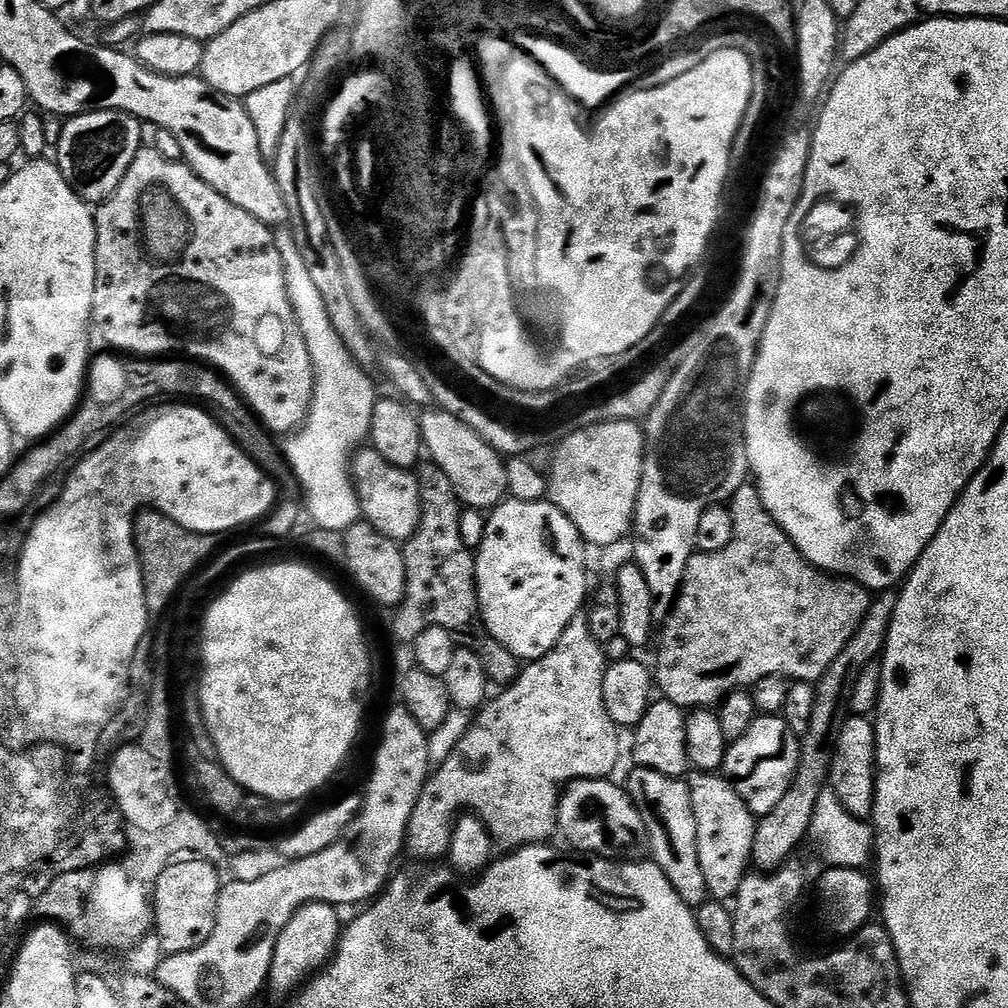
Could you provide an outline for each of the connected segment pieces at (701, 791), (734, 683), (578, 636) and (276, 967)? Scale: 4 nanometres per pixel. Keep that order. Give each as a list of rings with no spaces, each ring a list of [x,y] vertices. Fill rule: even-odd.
[[[696,774],[693,777],[690,787],[696,815],[698,862],[702,862],[702,875],[706,878],[709,897],[728,902],[735,897],[745,876],[749,875],[758,820],[723,775]]]
[[[744,483],[731,498],[730,507],[734,518],[734,538],[730,538],[730,546],[717,552],[697,551],[688,560],[684,571],[684,582],[680,586],[675,604],[672,605],[668,619],[663,621],[664,637],[660,640],[660,653],[656,656],[654,664],[654,680],[662,691],[663,699],[677,704],[685,710],[708,710],[719,705],[725,697],[737,690],[748,690],[756,685],[762,678],[782,676],[789,681],[811,680],[817,682],[826,674],[827,668],[842,653],[843,647],[851,640],[851,636],[858,630],[859,624],[866,618],[871,608],[873,597],[869,589],[856,580],[849,580],[843,576],[823,572],[816,565],[811,564],[796,548],[796,543],[782,531],[775,518],[768,512],[764,500],[760,497],[760,490],[755,483]]]
[[[574,622],[570,627],[566,628],[553,652],[548,652],[540,660],[525,663],[516,680],[501,691],[504,693],[502,693],[501,696],[493,695],[491,699],[485,703],[484,707],[475,713],[474,719],[469,723],[466,734],[462,734],[458,746],[454,746],[450,758],[446,758],[446,762],[442,762],[435,771],[429,775],[427,782],[424,784],[424,788],[420,791],[418,802],[414,806],[414,814],[410,814],[408,838],[406,841],[407,855],[417,856],[420,860],[428,860],[424,862],[439,861],[436,859],[438,859],[439,856],[441,859],[448,851],[448,847],[452,841],[452,828],[456,825],[458,817],[467,812],[473,816],[477,816],[477,818],[488,827],[488,832],[492,835],[493,841],[495,841],[499,847],[501,844],[504,850],[515,850],[523,848],[526,844],[543,844],[551,841],[553,839],[551,836],[553,835],[555,837],[558,832],[556,808],[560,804],[560,793],[563,792],[573,780],[603,780],[611,777],[613,775],[612,771],[616,768],[616,763],[620,760],[619,734],[621,735],[621,733],[618,731],[618,725],[610,718],[610,714],[606,710],[606,702],[602,698],[602,682],[604,681],[605,667],[605,649],[594,638],[594,634],[588,626],[578,622]]]
[[[307,904],[292,915],[290,922],[286,922],[286,930],[278,934],[278,946],[274,946],[274,958],[270,962],[266,985],[269,993],[291,997],[328,964],[342,935],[342,923],[336,912],[339,911],[331,904]]]

